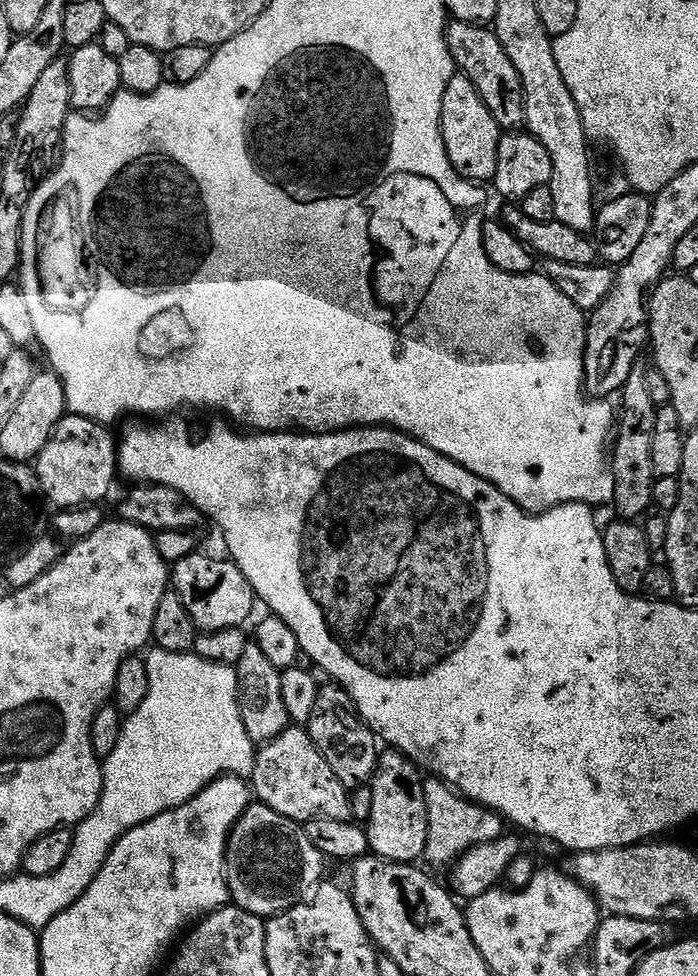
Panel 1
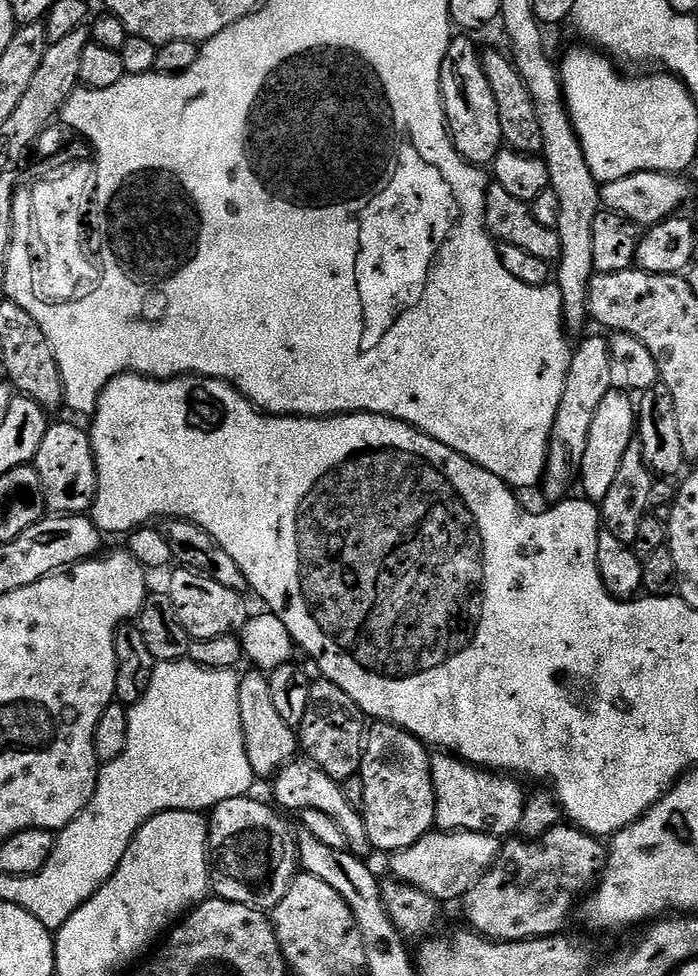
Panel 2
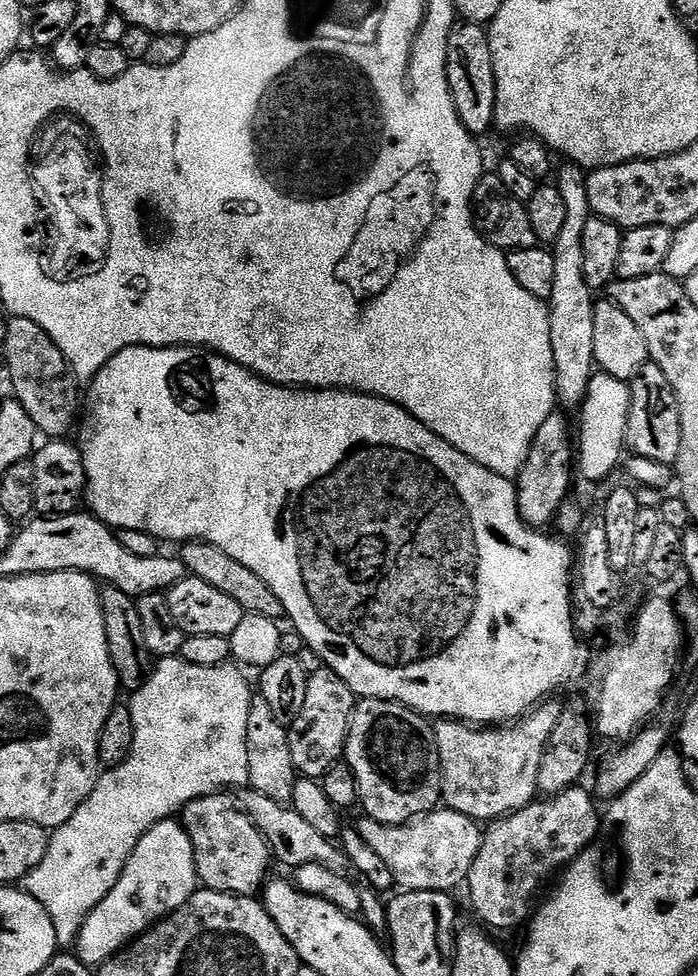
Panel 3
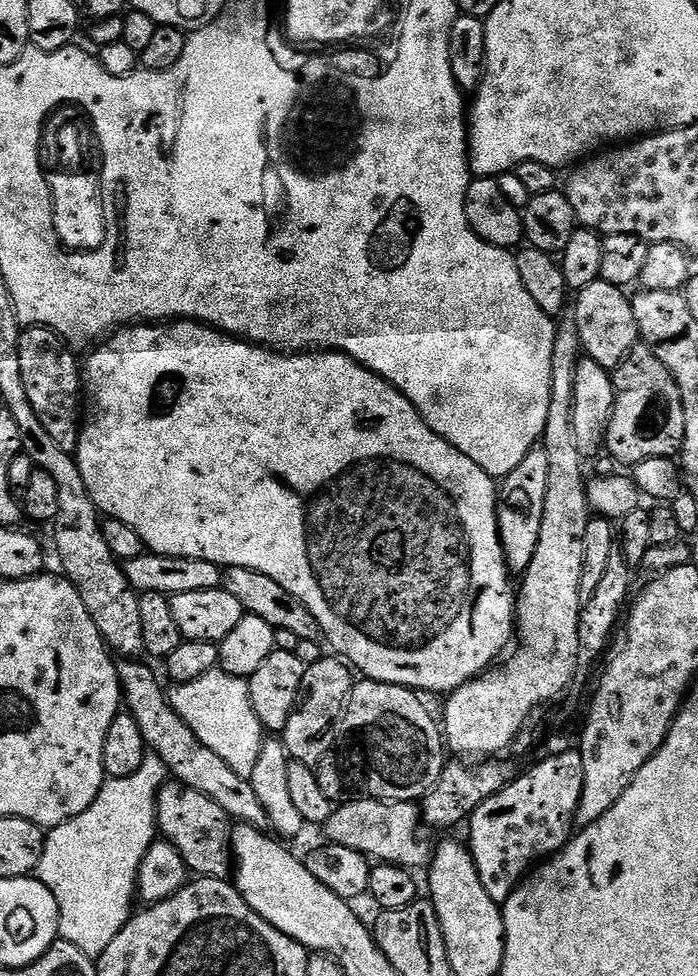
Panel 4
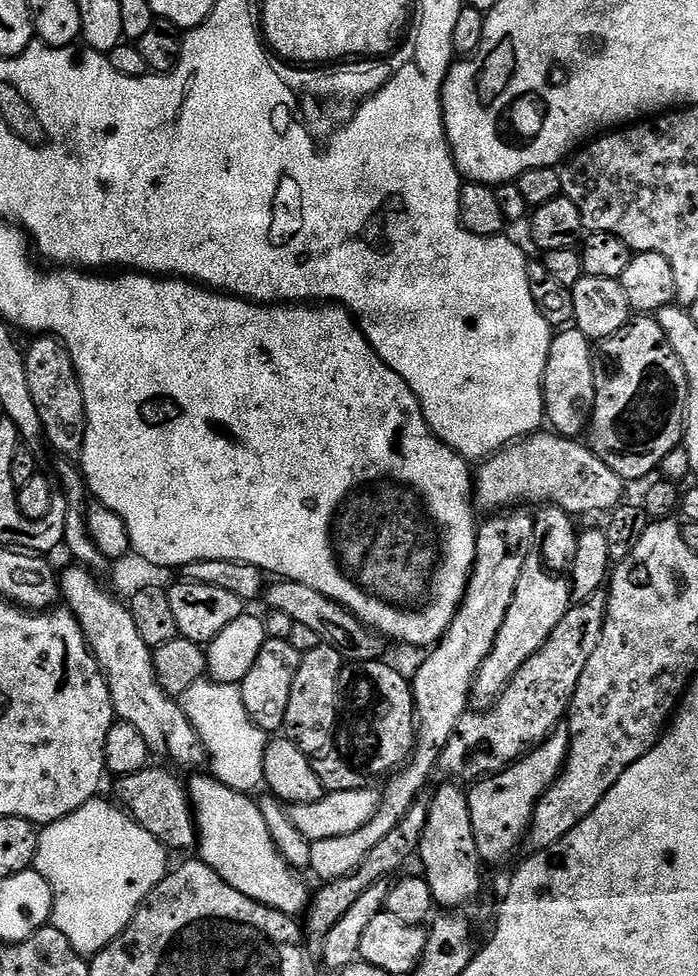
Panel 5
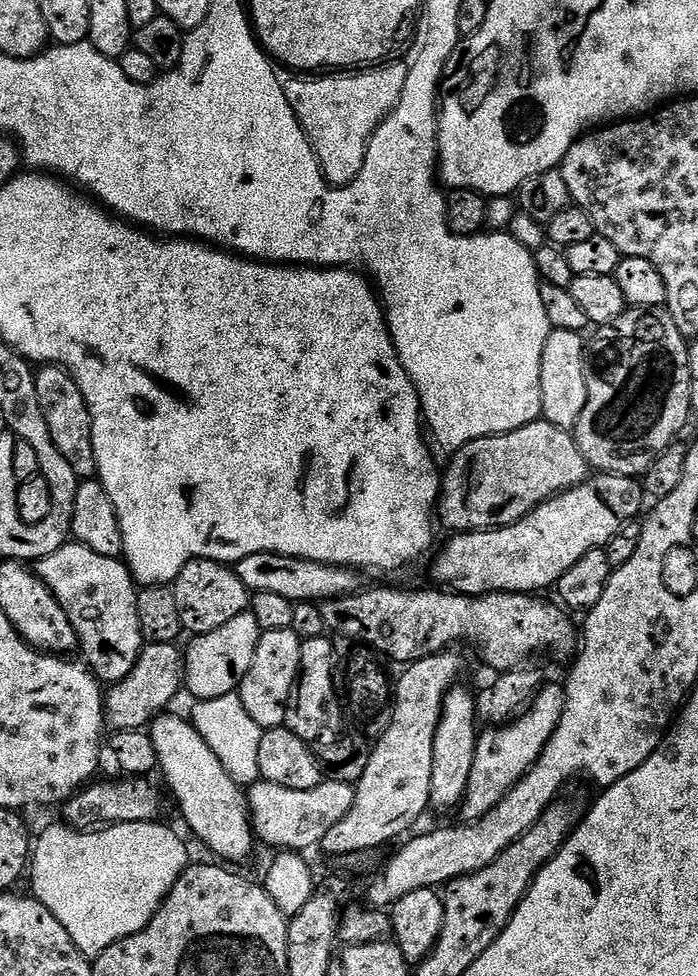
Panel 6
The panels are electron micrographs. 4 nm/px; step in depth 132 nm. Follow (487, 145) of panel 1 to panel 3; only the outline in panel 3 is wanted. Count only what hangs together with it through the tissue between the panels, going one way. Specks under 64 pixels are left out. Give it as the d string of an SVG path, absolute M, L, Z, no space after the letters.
M467 22L452 25L446 46L446 78L458 118L462 118L462 126L466 126L466 130L477 138L483 137L483 132L493 131L496 122L496 79L485 25Z

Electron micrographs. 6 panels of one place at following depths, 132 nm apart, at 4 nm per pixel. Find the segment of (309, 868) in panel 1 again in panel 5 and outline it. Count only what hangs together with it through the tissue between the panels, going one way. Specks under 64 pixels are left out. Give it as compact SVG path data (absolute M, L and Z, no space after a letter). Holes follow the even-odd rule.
M149 766L138 770L138 774L119 777L116 783L115 799L125 812L138 821L141 826L165 848L176 852L188 852L197 847L196 813L192 811L192 802L185 781L175 776L175 771L167 767ZM165 768L165 769L164 769ZM172 771L172 772L167 772ZM120 800L121 801L120 801ZM176 851L176 852L175 852Z

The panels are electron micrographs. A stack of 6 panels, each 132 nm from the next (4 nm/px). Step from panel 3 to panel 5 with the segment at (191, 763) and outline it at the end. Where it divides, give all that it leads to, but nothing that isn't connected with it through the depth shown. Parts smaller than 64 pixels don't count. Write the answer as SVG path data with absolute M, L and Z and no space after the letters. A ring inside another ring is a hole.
M205 678L186 690L182 704L192 725L198 730L202 729L202 739L210 757L210 768L216 779L221 782L240 780L239 791L245 794L255 793L255 788L264 784L264 755L269 737L253 722L250 714L246 714L239 687L234 684L217 684L215 680ZM90 799L66 818L43 825L36 837L34 871L46 878L52 891L51 927L66 934L66 942L70 942L77 954L85 958L97 956L107 944L118 938L118 934L122 934L122 930L126 930L140 903L170 871L169 849L133 820L123 807L117 806L111 799L100 799Z

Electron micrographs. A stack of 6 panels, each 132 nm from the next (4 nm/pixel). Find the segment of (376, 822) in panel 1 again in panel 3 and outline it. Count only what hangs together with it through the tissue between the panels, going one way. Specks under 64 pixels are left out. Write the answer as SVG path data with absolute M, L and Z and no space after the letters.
M361 699L352 711L344 760L354 770L363 815L379 824L409 824L441 803L440 759L433 721L396 700Z

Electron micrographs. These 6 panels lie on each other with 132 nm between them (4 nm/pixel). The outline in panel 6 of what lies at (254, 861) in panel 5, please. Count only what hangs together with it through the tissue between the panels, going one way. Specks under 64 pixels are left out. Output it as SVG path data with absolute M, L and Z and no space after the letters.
M161 714L152 721L150 725L150 735L154 742L154 750L158 750L158 772L159 775L164 775L164 780L168 783L168 788L172 791L172 796L176 799L177 804L180 806L180 812L184 815L186 823L192 827L192 832L213 852L216 857L224 862L232 862L228 860L244 860L252 852L252 844L254 845L254 833L252 830L252 822L248 814L248 802L245 793L242 791L241 785L234 778L230 778L230 774L226 774L226 766L222 766L222 762L218 762L218 754L214 754L214 750L210 750L208 740L202 738L202 734L198 734L198 730L192 725L191 719L180 716L168 716L172 714Z

